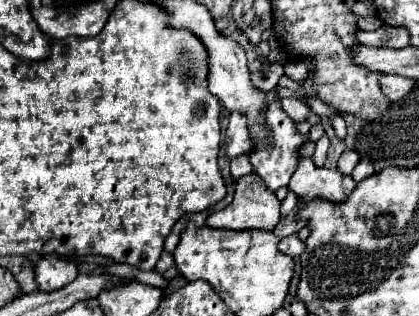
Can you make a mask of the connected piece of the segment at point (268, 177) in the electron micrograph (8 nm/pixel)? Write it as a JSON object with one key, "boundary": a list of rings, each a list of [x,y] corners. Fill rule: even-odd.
{"boundary":[[[278,99],[270,103],[270,109],[266,113],[266,123],[270,123],[270,137],[274,137],[274,145],[256,145],[252,155],[250,155],[250,163],[254,165],[254,171],[264,179],[264,183],[276,191],[278,187],[288,185],[296,165],[298,165],[298,151],[302,145],[306,145],[310,139],[302,137],[302,133],[298,133],[296,123],[290,121],[290,117],[286,113],[282,113],[282,107],[278,107]]]}

